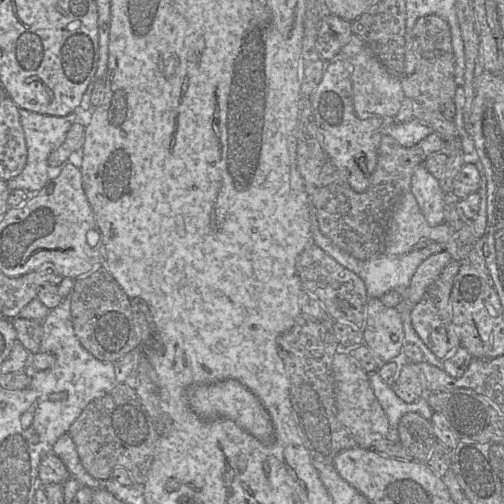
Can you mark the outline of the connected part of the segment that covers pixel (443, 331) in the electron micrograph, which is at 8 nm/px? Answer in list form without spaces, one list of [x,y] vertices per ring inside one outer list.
[[[452,260],[444,268],[435,282],[428,288],[421,301],[414,305],[411,311],[411,321],[416,333],[426,347],[440,360],[444,360],[461,346],[460,337],[455,331],[452,323],[452,308],[450,304],[453,281],[459,269],[459,261]]]

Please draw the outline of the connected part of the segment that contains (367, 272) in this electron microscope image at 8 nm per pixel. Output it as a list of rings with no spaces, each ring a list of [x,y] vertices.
[[[313,212],[312,242],[320,247],[328,255],[330,255],[333,259],[335,259],[339,264],[358,275],[365,283],[367,293],[370,298],[381,298],[388,291],[394,289],[407,289],[418,266],[429,256],[445,251],[444,244],[434,242],[430,243],[424,248],[414,249],[401,257],[390,257],[388,254],[382,253],[370,260],[362,261],[354,258],[353,256],[340,249],[331,241],[330,238],[323,234],[319,228],[319,224]]]

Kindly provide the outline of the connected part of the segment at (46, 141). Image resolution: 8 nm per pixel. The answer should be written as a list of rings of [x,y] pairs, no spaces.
[[[20,109],[20,116],[27,146],[27,162],[23,171],[18,176],[6,181],[6,183],[10,190],[22,189],[31,192],[39,192],[51,180],[49,176],[50,165],[48,158],[52,152],[62,145],[68,130],[76,123],[76,116],[73,113],[61,117],[48,116],[25,109]]]

